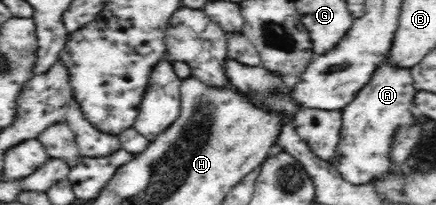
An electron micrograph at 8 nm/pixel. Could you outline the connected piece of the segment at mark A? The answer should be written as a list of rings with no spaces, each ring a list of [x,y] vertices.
[[[383,61],[374,71],[372,79],[366,84],[361,91],[348,103],[342,112],[342,125],[340,140],[337,149],[330,162],[335,169],[343,176],[343,179],[355,185],[375,183],[383,174],[390,171],[391,165],[390,152],[392,151],[391,143],[393,143],[393,135],[395,131],[403,129],[403,127],[411,127],[415,117],[418,115],[414,110],[414,82],[409,68],[399,68],[391,66]]]

